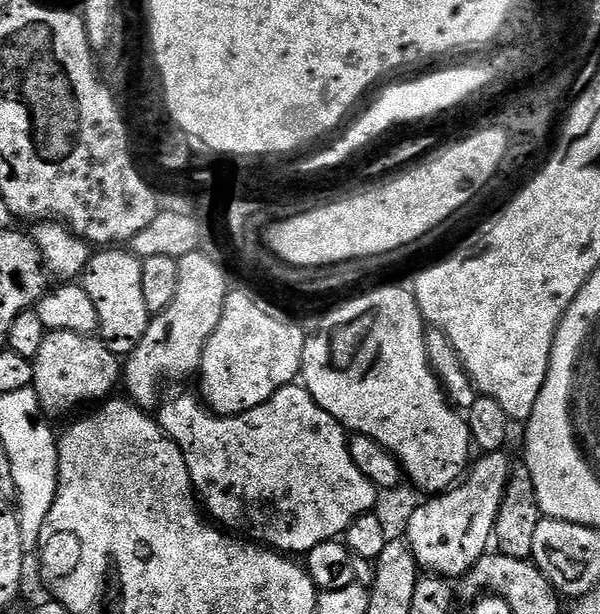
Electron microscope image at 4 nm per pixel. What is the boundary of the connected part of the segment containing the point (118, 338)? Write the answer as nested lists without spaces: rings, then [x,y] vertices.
[[[107,246],[96,251],[91,261],[83,267],[81,283],[85,294],[93,301],[99,323],[98,335],[120,358],[130,356],[132,350],[145,338],[153,313],[145,306],[142,259],[123,246]]]

